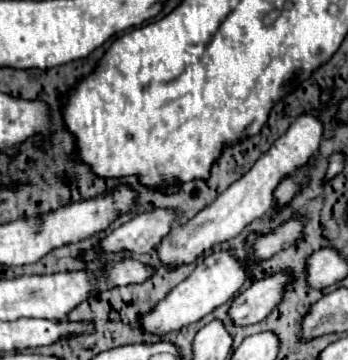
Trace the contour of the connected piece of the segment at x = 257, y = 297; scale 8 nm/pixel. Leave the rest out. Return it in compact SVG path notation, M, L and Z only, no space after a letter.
M287 272L273 274L265 280L253 282L245 292L241 292L231 308L229 308L229 318L233 320L235 326L249 326L261 322L279 302L283 294L283 286L289 282Z

